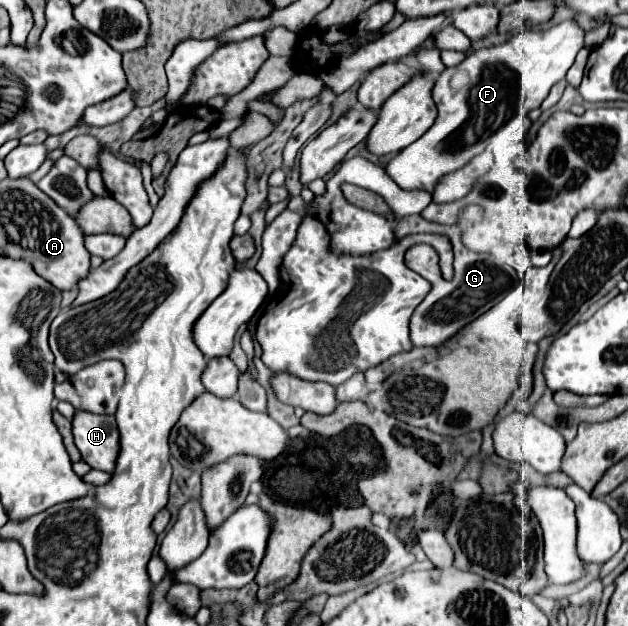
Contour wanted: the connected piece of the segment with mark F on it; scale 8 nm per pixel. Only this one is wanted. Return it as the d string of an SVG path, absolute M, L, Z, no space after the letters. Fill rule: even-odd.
M562 22L546 30L524 28L508 42L468 52L460 66L446 68L436 80L432 94L438 116L430 132L398 152L388 162L386 172L404 190L432 192L440 176L466 166L492 140L506 140L508 144L522 142L530 126L528 112L540 108L550 88L566 76L582 46L584 30L574 22ZM456 72L468 74L468 82L458 90L450 86Z

